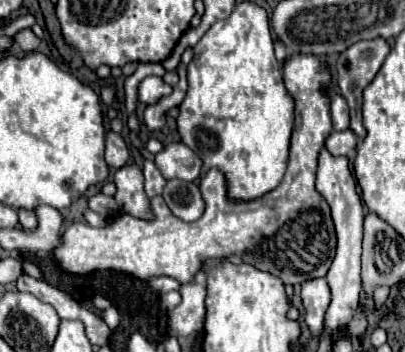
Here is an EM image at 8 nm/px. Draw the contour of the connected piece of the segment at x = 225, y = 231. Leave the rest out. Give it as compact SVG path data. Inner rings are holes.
M293 55L283 65L283 81L287 93L295 101L295 127L291 137L291 151L289 151L289 165L285 171L285 177L277 189L267 193L265 197L257 201L247 203L233 203L225 197L225 177L221 177L219 169L211 169L201 177L201 195L205 201L205 213L193 221L185 223L169 211L163 197L157 195L149 199L151 215L153 219L139 219L129 213L119 213L111 221L107 221L105 227L91 227L87 223L73 223L65 229L61 235L61 243L49 251L49 257L55 259L61 271L71 275L89 275L93 271L121 271L127 275L135 275L137 279L151 279L159 275L167 275L177 279L179 283L189 283L193 275L201 269L201 263L205 259L225 257L225 255L241 255L245 263L255 265L257 269L269 271L285 285L297 285L307 279L325 277L329 271L329 265L335 257L335 229L329 215L327 201L315 191L315 173L317 173L317 155L319 149L325 143L325 137L331 133L331 115L329 115L329 97L325 95L325 83L331 81L331 75L319 67L319 57L309 55Z

